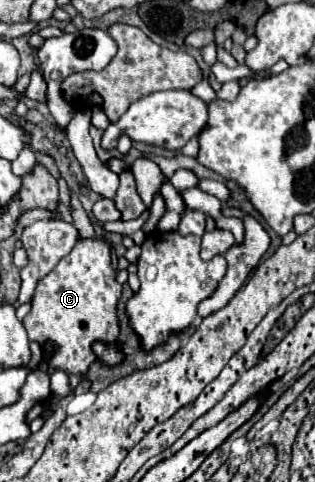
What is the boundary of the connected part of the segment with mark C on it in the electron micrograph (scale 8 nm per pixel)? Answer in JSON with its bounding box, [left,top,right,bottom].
[23,238,121,374]

